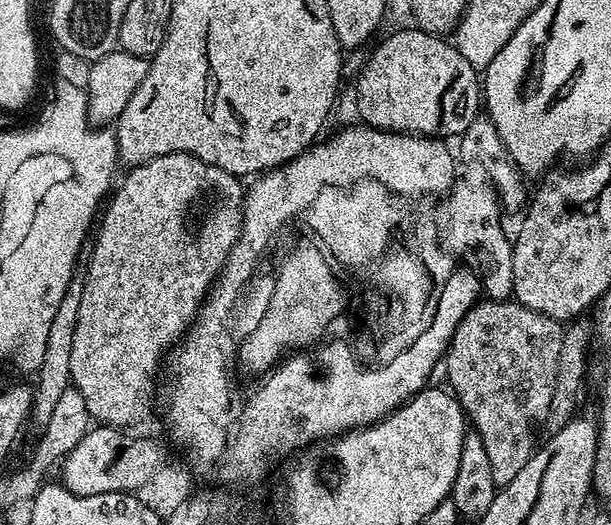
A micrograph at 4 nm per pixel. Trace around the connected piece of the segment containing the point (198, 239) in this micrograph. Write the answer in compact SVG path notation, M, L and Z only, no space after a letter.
M166 154L157 156L140 166L132 166L126 171L127 179L118 183L117 189L110 195L102 215L103 224L98 225L94 235L95 247L91 250L91 260L87 264L87 270L83 274L83 291L81 292L81 308L77 312L77 332L73 332L73 357L71 361L71 383L85 398L88 412L96 423L113 426L116 428L131 428L134 422L139 422L147 414L151 406L151 385L160 373L160 362L164 346L171 338L178 334L187 317L208 296L211 285L216 285L220 271L226 264L234 245L237 244L239 233L242 232L243 199L245 186L239 182L236 175L225 172L213 164L205 164L199 158L191 154Z

